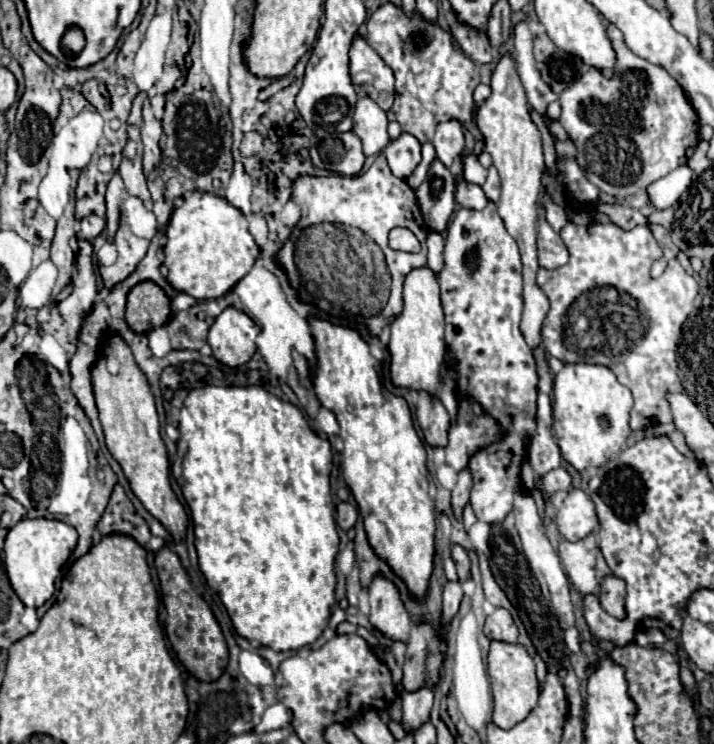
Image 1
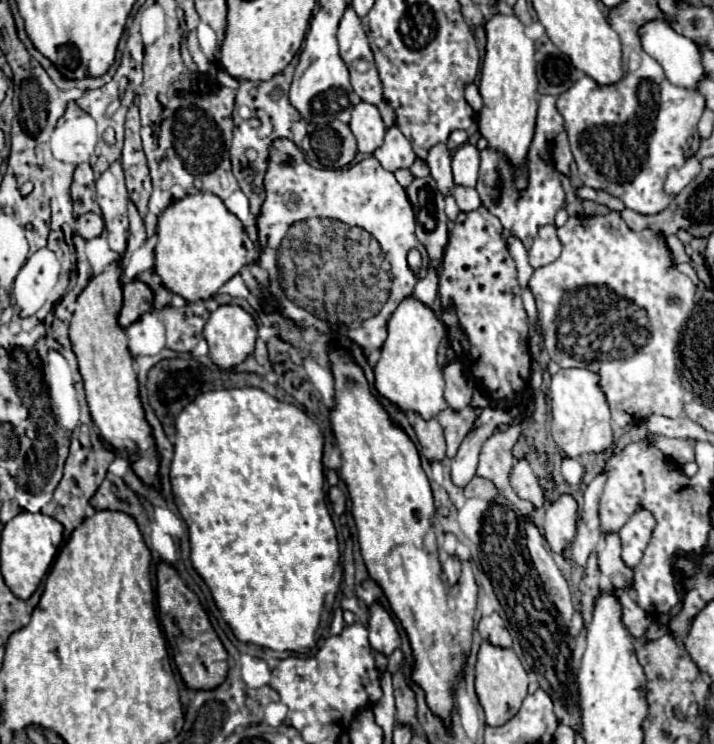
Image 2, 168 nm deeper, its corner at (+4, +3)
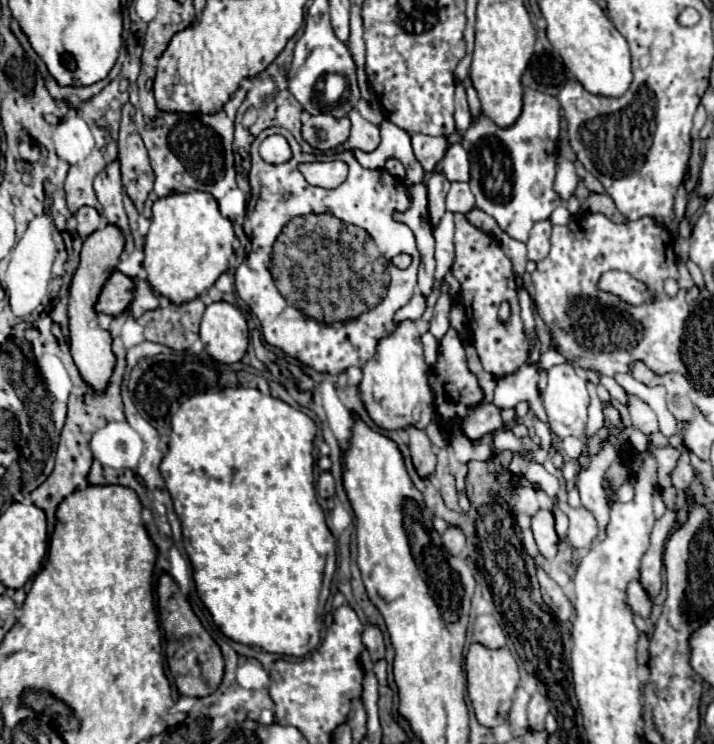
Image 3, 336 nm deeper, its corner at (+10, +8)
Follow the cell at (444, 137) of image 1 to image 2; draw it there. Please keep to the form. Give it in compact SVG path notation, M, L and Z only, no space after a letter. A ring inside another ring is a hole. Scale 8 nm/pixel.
M436 145L428 153L428 167L430 175L438 183L438 191L442 191L444 197L454 193L454 181L452 181L452 171L450 171L450 151L446 145Z

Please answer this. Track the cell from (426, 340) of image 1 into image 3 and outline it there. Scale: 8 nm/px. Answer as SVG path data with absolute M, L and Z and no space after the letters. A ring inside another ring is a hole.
M402 320L396 324L394 332L384 336L372 360L368 360L362 368L364 376L360 382L360 396L370 418L380 428L406 428L410 424L420 426L422 430L430 424L434 412L434 394L428 382L430 368L424 362L424 348L420 340L420 330L414 320Z

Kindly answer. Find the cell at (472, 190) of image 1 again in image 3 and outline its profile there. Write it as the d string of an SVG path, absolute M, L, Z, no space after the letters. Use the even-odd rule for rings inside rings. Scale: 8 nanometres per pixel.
M452 182L446 198L446 210L462 212L462 214L474 210L474 194L470 192L468 182Z

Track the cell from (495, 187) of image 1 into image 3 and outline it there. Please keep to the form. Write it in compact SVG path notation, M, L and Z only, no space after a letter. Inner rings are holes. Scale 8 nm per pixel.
M524 90L524 108L516 126L508 130L498 128L496 124L488 122L488 118L480 116L478 122L464 132L462 146L468 150L470 156L470 190L476 196L476 208L490 214L498 226L512 238L526 242L532 226L536 222L548 220L554 208L560 206L560 196L554 190L554 176L556 176L557 143L560 132L560 104L554 96L548 96L538 90Z

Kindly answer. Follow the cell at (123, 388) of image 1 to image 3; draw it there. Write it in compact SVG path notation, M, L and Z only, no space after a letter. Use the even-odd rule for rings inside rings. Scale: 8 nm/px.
M104 226L102 230L96 230L84 240L82 246L82 260L78 270L74 272L72 286L70 286L70 300L68 300L68 328L70 328L70 354L74 358L74 364L80 370L82 380L96 392L104 394L110 386L112 372L116 368L116 356L112 352L112 336L108 330L94 326L96 310L94 304L108 282L110 274L116 270L118 258L124 250L124 236L116 226Z

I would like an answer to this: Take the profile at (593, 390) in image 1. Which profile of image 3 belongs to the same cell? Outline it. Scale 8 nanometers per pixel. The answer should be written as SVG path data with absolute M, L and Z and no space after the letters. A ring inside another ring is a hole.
M564 362L558 366L552 366L548 370L548 386L544 390L542 396L546 414L548 414L548 424L550 430L560 438L568 438L568 436L584 436L586 430L586 422L588 422L588 404L590 404L590 396L588 396L588 388L586 388L586 380L578 376L578 372L574 370L572 364Z

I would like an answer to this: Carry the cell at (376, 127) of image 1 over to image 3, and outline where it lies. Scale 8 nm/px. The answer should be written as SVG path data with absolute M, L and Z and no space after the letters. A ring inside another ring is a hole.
M356 108L350 110L348 118L352 122L352 130L350 130L350 136L348 136L348 146L352 150L360 148L364 152L374 150L380 144L380 128L376 124L368 122Z

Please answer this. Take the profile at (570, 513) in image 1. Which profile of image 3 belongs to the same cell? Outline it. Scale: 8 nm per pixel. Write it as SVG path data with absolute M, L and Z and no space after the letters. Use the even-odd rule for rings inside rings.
M538 510L538 514L532 518L532 532L534 540L538 544L538 550L544 558L554 558L556 548L558 548L558 534L554 528L554 516L550 510Z

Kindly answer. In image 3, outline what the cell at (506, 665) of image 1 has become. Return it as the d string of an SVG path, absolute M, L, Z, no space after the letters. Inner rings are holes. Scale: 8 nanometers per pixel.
M478 642L470 644L470 650L466 654L466 678L468 678L468 696L472 700L472 706L476 708L478 722L488 728L496 728L504 724L508 720L514 692L520 682L518 664L512 658L510 650L508 648L490 650Z

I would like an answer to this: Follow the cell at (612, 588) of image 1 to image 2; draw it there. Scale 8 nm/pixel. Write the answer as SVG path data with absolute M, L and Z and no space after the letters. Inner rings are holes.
M618 589L616 595L618 595L618 599L622 601L622 607L624 607L624 623L626 623L628 631L630 631L636 639L644 637L644 633L648 631L648 627L650 627L650 623L652 623L652 617L646 615L646 611L642 611L642 609L636 605L636 601L630 597L630 593Z

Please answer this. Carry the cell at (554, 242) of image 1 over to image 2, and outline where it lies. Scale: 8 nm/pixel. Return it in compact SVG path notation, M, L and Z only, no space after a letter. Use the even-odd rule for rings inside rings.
M544 225L540 231L538 231L538 237L534 239L532 247L530 247L530 265L534 269L538 267L544 267L548 263L552 263L554 259L558 259L562 251L562 245L560 245L560 239L556 235L556 227L554 225Z

